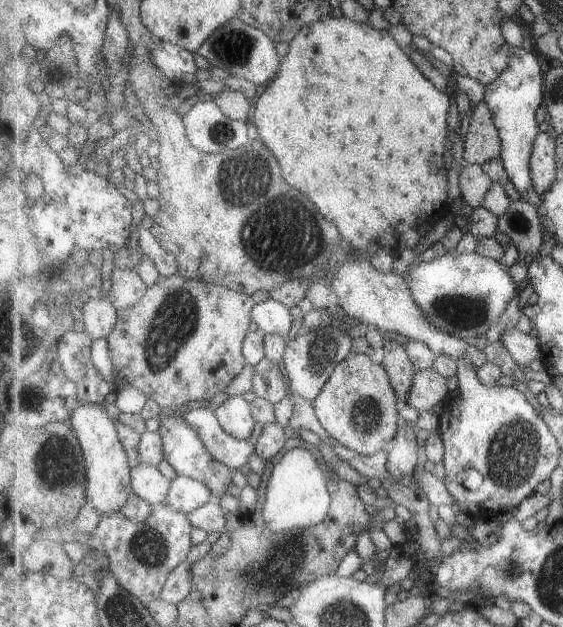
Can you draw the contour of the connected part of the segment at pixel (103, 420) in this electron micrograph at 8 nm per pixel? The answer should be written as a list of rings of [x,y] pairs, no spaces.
[[[85,403],[70,420],[86,453],[88,463],[88,498],[100,515],[122,511],[134,492],[132,464],[115,418],[101,404]]]

